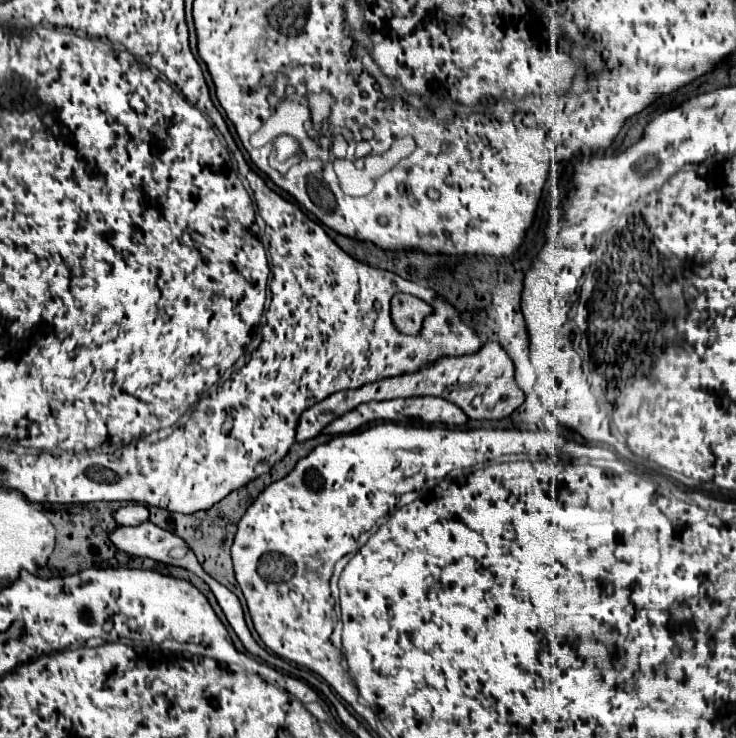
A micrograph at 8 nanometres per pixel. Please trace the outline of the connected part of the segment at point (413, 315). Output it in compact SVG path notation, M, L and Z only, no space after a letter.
M398 293L392 297L392 319L406 335L416 335L422 329L424 319L431 314L432 306L414 295Z

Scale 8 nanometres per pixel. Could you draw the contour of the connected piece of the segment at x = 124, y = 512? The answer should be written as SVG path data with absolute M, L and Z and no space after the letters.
M126 505L126 507L120 507L118 511L114 511L112 517L118 525L140 525L140 523L148 521L148 509L142 505Z

